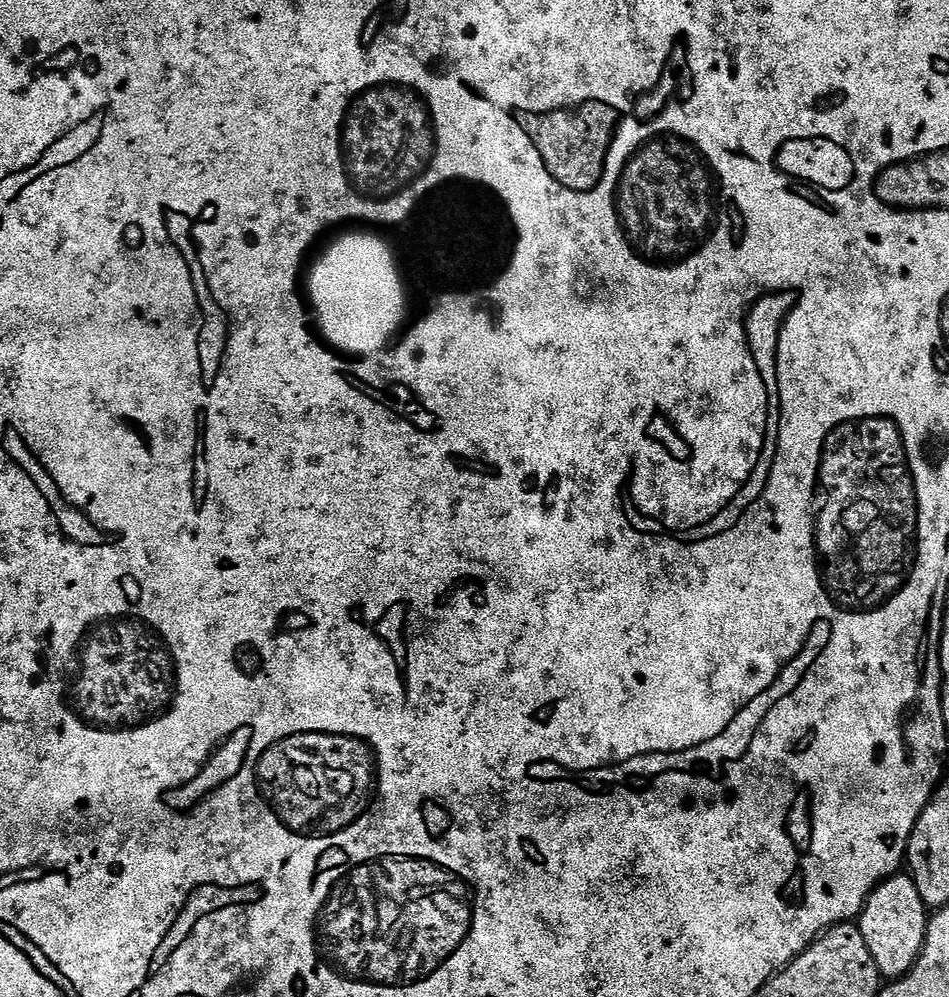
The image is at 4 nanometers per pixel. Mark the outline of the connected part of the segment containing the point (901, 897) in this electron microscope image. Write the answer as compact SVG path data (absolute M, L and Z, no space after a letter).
M897 874L884 880L868 896L868 903L858 917L858 927L870 954L885 981L898 980L916 965L928 933L930 909L922 902L911 875Z

